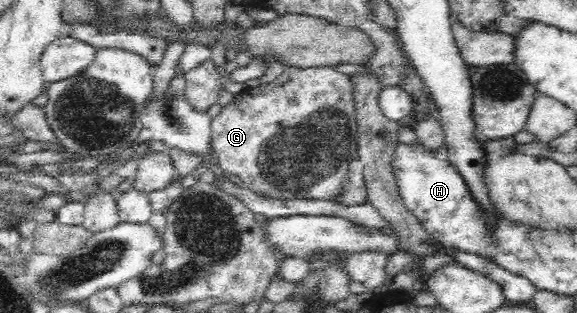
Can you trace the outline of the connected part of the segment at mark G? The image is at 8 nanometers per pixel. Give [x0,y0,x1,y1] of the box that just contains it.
[211,66,357,200]

